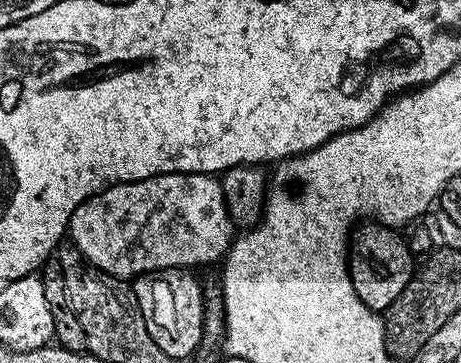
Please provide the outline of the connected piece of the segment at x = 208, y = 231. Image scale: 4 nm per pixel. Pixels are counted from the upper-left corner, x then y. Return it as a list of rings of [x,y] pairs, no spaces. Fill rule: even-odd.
[[[158,174],[136,182],[118,182],[82,202],[71,214],[69,238],[75,249],[98,270],[120,280],[134,280],[140,274],[150,274],[152,270],[196,268],[210,262],[218,263],[231,248],[231,229],[231,213],[227,211],[223,184],[218,177],[209,174]]]

